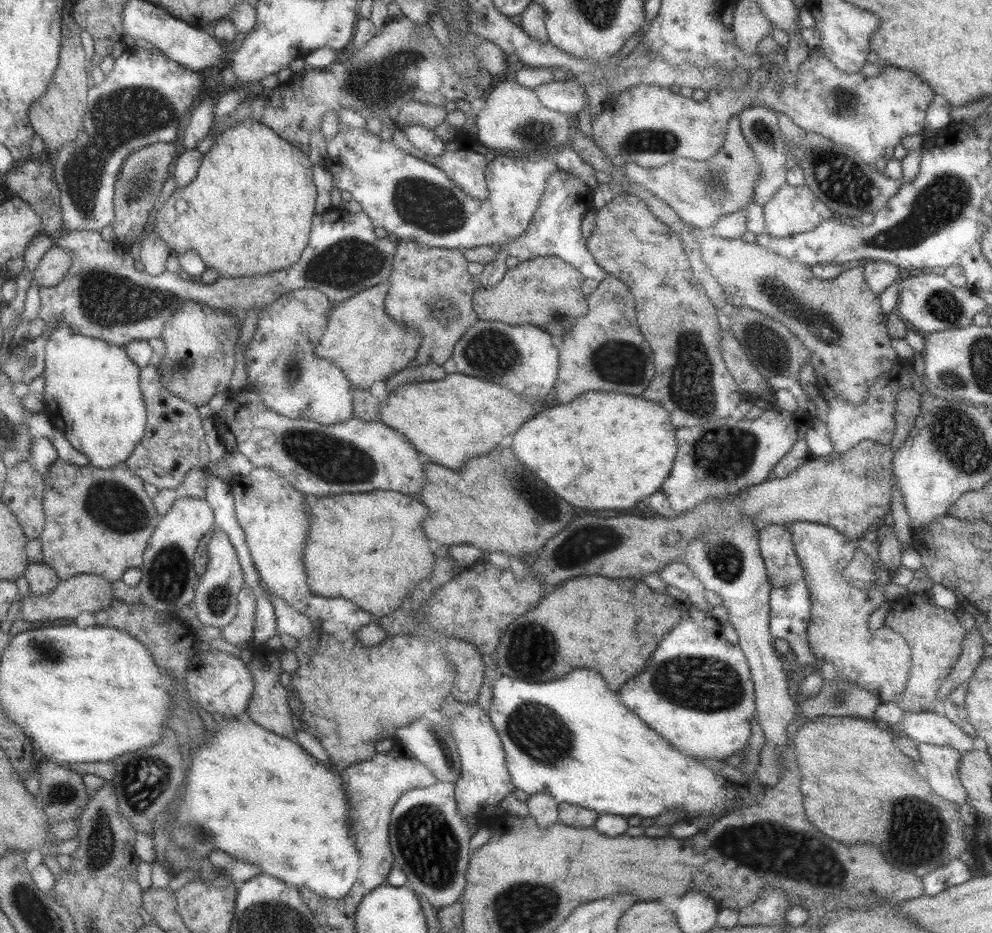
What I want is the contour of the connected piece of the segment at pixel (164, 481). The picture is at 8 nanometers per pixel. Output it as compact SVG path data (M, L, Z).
M154 364L142 368L139 375L139 388L146 408L146 429L125 464L145 483L153 484L157 489L175 488L187 471L205 468L209 463L201 417L195 407L167 391Z

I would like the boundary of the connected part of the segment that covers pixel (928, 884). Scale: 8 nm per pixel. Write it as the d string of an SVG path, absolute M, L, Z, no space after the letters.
M952 858L947 864L940 866L939 869L921 877L923 895L935 896L938 892L947 887L961 884L970 880L969 868L960 859Z

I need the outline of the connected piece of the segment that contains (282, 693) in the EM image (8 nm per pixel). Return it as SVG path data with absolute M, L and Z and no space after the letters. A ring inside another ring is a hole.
M265 644L252 646L252 657L246 663L254 682L254 689L249 699L246 712L250 719L265 730L274 732L279 736L289 736L294 732L292 725L293 716L288 707L288 697L285 687L280 683L279 675L282 673L279 667L279 650L270 649Z

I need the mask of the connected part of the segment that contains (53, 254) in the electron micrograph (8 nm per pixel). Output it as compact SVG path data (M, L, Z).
M52 244L37 263L32 274L32 282L37 283L39 288L59 285L68 266L71 266L71 254Z

